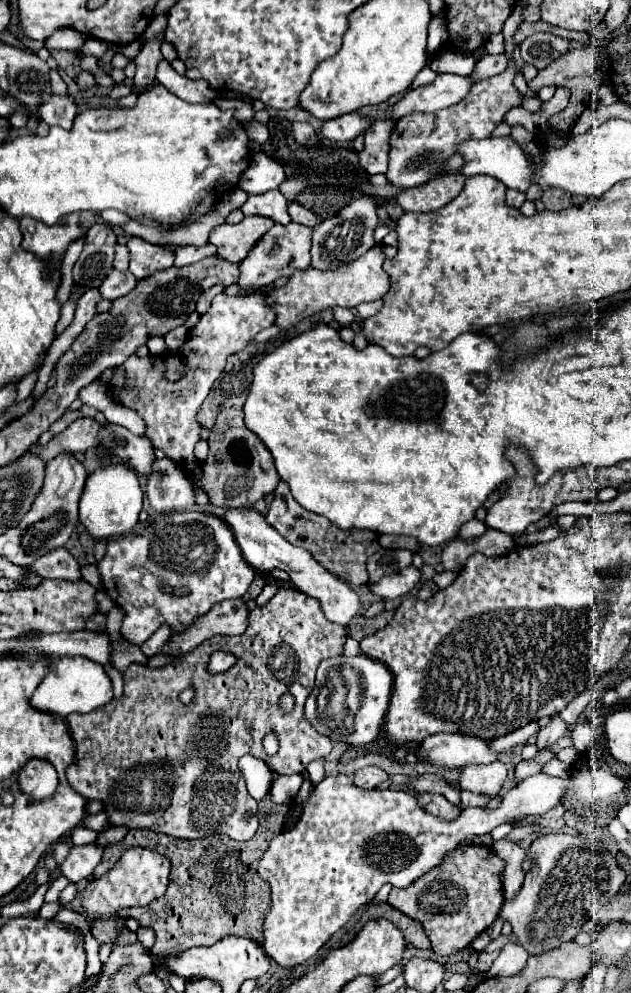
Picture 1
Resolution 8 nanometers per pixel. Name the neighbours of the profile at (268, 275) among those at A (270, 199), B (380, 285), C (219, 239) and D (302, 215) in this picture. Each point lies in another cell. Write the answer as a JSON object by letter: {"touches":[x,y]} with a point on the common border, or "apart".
{"A":{"touches":[282,223]},"B":{"touches":[299,268]},"C":{"touches":[257,241]},"D":{"touches":[302,223]}}

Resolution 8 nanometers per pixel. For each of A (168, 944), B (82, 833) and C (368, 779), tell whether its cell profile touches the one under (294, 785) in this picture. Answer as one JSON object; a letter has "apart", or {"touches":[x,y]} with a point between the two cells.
{"A":{"touches":[277,802]},"B":"apart","C":"apart"}

